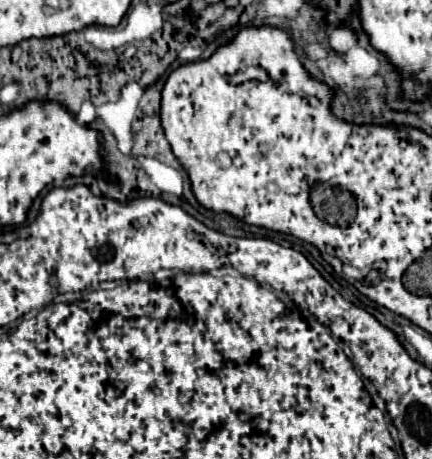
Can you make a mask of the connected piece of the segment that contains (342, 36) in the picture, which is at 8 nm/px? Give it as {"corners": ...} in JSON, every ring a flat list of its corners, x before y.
{"corners":[[339,27,331,33,331,47,335,51,349,51,357,43,357,37,351,33,349,27]]}

